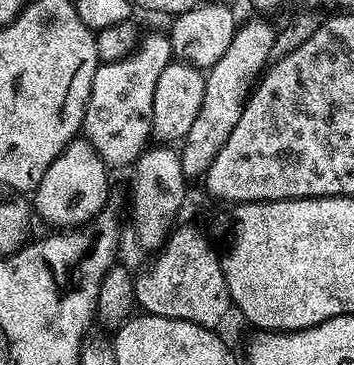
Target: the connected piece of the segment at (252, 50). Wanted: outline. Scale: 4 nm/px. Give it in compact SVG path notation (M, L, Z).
M262 18L255 19L244 25L241 23L235 29L227 51L207 71L204 99L199 115L196 116L195 123L189 128L188 136L183 139L179 149L181 170L188 180L205 177L217 152L224 146L232 130L236 128L236 123L246 107L250 91L257 85L258 79L267 69L276 32L266 23L269 21Z

